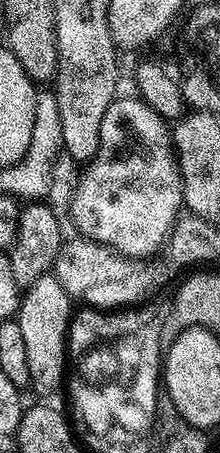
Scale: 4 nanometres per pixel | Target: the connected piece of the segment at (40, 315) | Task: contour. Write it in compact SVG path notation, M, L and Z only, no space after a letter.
M51 274L39 277L30 288L24 289L20 297L16 322L19 330L23 330L23 342L27 349L29 384L37 392L53 392L60 384L62 387L66 379L66 336L69 333L71 319L69 307L69 295Z

